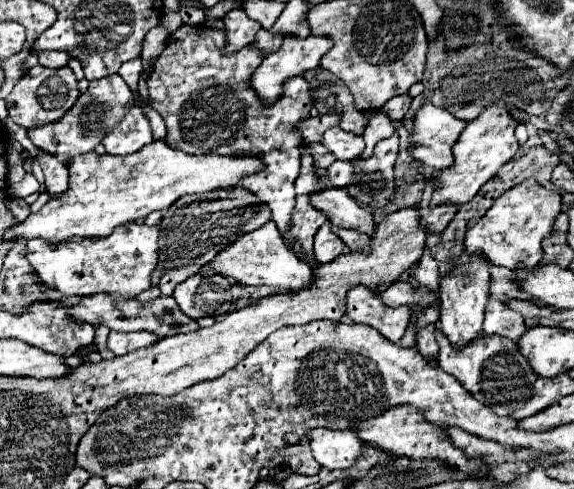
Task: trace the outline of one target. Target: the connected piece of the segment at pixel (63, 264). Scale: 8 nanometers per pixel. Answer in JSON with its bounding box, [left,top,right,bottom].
[27,223,159,297]

